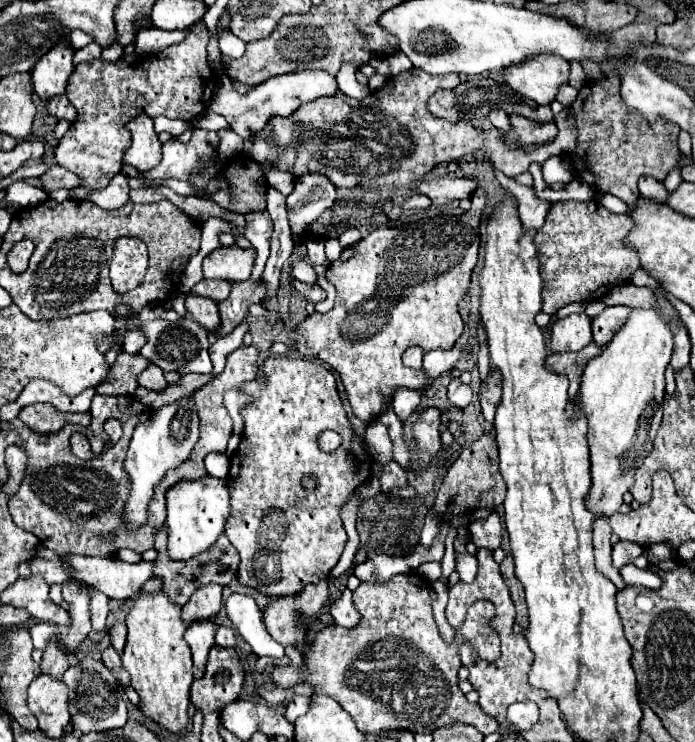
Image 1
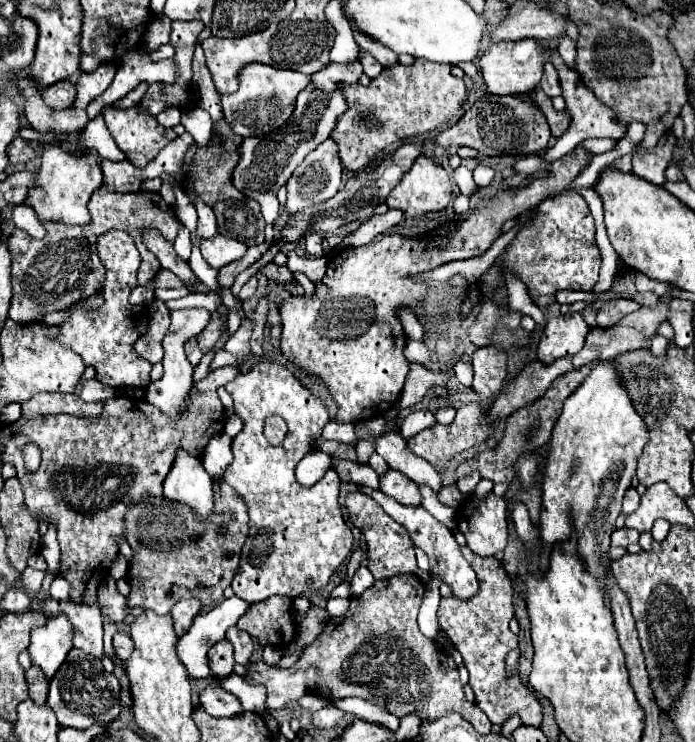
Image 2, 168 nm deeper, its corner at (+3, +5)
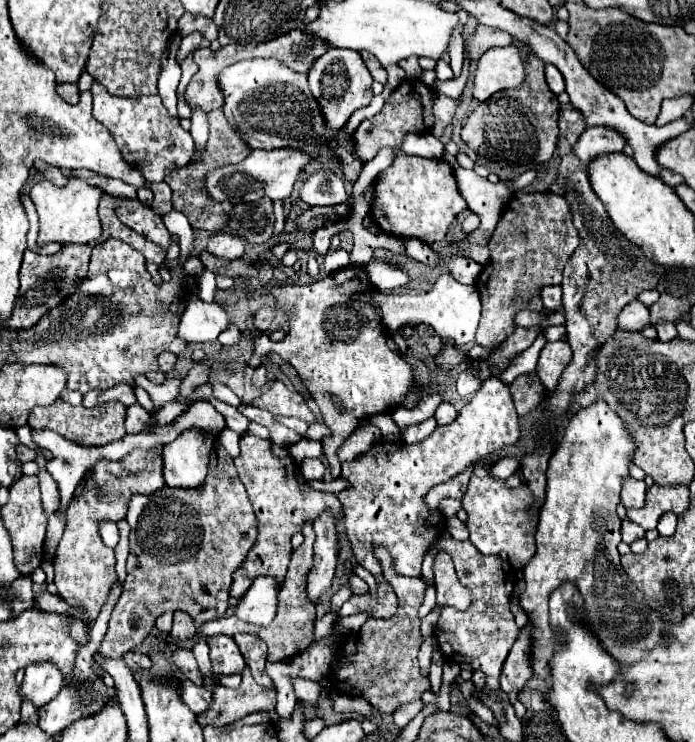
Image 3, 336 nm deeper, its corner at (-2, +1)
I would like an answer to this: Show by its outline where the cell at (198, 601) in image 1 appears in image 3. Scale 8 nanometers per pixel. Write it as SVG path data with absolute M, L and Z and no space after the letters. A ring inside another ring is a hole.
M176 611L170 635L178 641L186 641L186 639L192 639L194 633L196 633L196 627L194 627L194 621L190 619L190 615L186 615L184 611Z

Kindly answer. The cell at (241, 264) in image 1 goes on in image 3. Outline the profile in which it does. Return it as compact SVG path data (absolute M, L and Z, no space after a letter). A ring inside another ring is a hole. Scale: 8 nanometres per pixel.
M216 233L210 237L208 241L208 251L216 257L224 257L224 259L240 259L244 253L244 241L238 239L238 235L232 233Z

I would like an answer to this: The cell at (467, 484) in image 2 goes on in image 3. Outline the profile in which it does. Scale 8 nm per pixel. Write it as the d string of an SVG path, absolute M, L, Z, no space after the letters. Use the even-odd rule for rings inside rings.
M504 457L500 459L490 470L492 477L507 479L518 471L520 461L516 457Z

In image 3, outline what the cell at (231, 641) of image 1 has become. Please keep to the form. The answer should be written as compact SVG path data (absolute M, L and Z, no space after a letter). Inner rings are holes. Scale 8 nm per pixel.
M236 633L234 635L236 645L240 647L246 665L252 671L252 677L256 679L258 685L266 687L266 689L274 689L272 687L272 679L264 673L264 665L266 665L266 643L262 639L258 639L256 635L246 635L246 633Z

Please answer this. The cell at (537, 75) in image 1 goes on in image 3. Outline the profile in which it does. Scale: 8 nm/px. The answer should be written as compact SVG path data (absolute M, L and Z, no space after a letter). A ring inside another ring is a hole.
M496 47L478 59L474 75L474 99L486 101L502 89L514 89L524 83L524 61L518 47Z

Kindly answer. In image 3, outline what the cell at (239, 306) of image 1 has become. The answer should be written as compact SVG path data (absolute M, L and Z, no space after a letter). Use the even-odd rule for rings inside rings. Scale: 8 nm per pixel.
M194 365L194 367L190 369L188 377L186 377L186 379L182 381L182 385L180 385L178 401L188 399L188 397L194 393L194 389L196 389L196 387L206 385L206 383L208 383L208 373L210 373L210 369L208 369L206 365Z

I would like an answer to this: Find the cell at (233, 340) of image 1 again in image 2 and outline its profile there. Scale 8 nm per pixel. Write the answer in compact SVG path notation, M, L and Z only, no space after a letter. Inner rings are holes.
M359 61L341 65L331 63L323 71L313 75L313 83L303 89L297 97L295 111L289 117L281 129L271 131L263 137L247 137L241 147L239 155L241 161L233 171L233 185L247 197L255 199L261 205L261 215L265 223L273 223L279 213L279 201L277 201L277 189L287 183L287 179L293 175L295 167L305 159L307 153L311 153L317 145L321 145L329 133L333 131L337 117L347 109L345 99L339 91L339 83L357 83L359 75L363 73L363 65Z

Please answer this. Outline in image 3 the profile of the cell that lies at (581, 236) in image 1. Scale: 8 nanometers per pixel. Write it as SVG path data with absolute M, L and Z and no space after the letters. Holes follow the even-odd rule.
M532 191L512 197L488 245L492 259L476 281L482 301L476 343L482 347L496 347L514 331L512 319L518 311L542 311L540 289L544 285L562 283L562 269L578 243L580 237L572 225L570 205L558 193Z

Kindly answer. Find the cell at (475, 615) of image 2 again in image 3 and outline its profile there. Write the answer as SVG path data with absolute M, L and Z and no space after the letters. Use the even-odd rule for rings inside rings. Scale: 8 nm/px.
M452 537L438 541L438 551L446 551L454 565L460 583L472 593L472 603L466 611L458 611L452 607L442 609L440 619L436 623L436 641L443 655L455 663L468 663L472 669L480 669L486 673L486 687L500 689L498 677L504 665L504 659L518 639L518 625L514 623L514 615L510 613L508 599L514 589L512 567L508 561L498 555L482 555L470 541L456 541Z

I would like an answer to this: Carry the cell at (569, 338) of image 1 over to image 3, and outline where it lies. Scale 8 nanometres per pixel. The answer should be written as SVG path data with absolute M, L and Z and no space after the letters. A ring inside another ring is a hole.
M566 341L546 343L544 349L540 351L536 375L538 375L538 379L542 381L542 385L546 387L548 393L554 391L564 367L570 365L570 355L572 355L572 349Z

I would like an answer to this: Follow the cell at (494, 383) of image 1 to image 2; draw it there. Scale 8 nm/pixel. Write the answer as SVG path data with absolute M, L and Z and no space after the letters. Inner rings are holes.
M481 347L471 355L471 365L475 371L473 377L473 391L483 395L485 399L497 397L503 387L503 379L507 375L507 355L501 353L497 347Z

